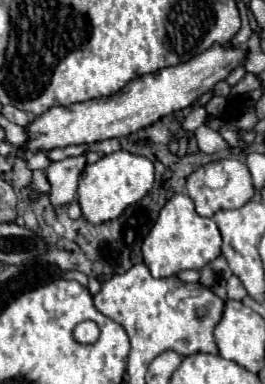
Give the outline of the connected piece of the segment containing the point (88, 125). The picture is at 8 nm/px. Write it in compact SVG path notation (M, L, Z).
M212 46L204 54L164 70L158 70L154 74L140 76L132 82L128 82L120 92L108 98L78 102L72 106L52 106L42 116L34 118L24 130L28 134L28 140L24 144L30 152L48 152L54 148L66 148L66 146L80 146L80 144L94 144L108 138L120 138L130 136L142 128L152 126L162 116L168 116L176 110L182 110L186 106L192 106L204 92L214 88L216 82L224 80L230 70L240 66L244 62L246 52L240 48L230 46Z

